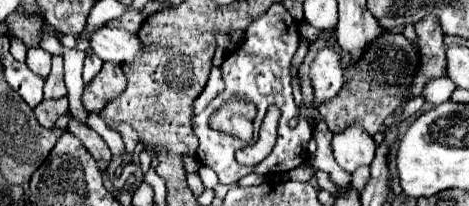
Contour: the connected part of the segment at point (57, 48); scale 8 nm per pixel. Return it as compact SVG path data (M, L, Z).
M42 33L42 43L40 43L40 47L42 49L46 49L48 53L52 53L52 55L62 55L62 51L64 51L64 47L60 45L60 41L54 37L54 35L48 35L48 33Z

